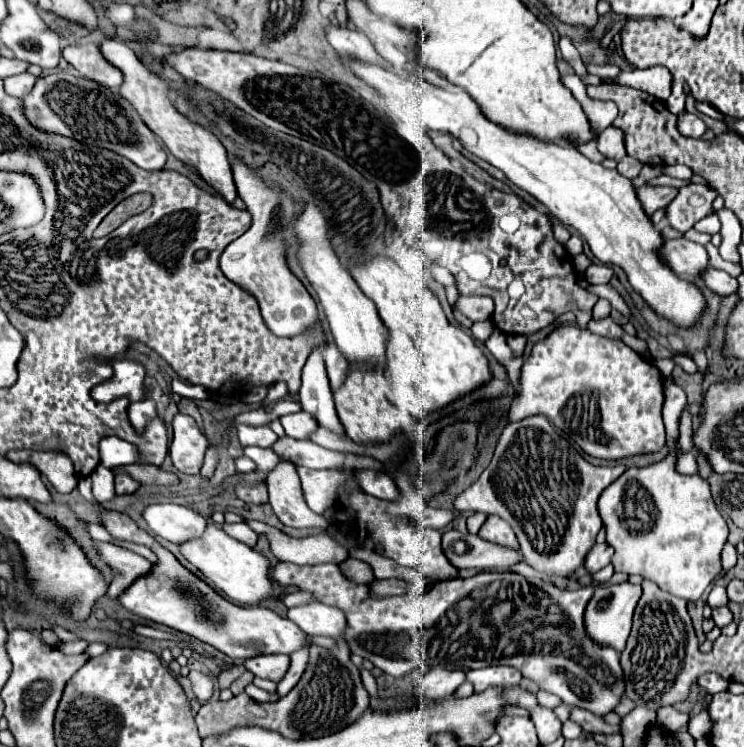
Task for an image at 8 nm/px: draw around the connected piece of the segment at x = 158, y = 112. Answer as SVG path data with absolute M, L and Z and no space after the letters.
M102 35L102 39L98 41L98 47L104 55L104 59L110 63L110 65L116 65L122 75L124 75L124 83L120 85L120 95L122 99L126 99L134 109L136 113L142 117L142 121L148 125L148 129L162 139L164 147L174 155L178 157L180 161L184 161L186 165L192 165L200 175L202 179L226 201L226 203L232 203L236 199L236 187L234 187L234 181L232 181L232 167L228 163L228 157L226 157L226 149L222 147L222 143L204 127L200 125L194 125L190 123L186 117L182 117L170 103L168 99L168 85L156 77L154 73L150 73L142 63L140 59L134 55L134 51L130 47L126 47L124 43L116 43L114 39L110 39L108 35Z

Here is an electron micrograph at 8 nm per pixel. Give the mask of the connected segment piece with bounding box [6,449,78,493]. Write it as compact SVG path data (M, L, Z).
M10 451L6 455L10 461L28 461L34 467L38 467L38 471L52 483L52 487L58 493L70 493L72 489L76 489L78 485L78 477L74 475L72 469L72 461L68 459L66 453L62 451Z

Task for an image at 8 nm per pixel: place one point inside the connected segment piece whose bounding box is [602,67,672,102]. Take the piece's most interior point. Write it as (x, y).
(656, 81)

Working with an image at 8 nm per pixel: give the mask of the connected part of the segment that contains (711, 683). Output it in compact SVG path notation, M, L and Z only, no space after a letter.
M706 673L706 677L702 675L702 677L698 679L698 685L700 685L702 689L706 689L708 693L712 693L712 695L728 689L728 681L722 679L722 677L718 677L716 673Z

